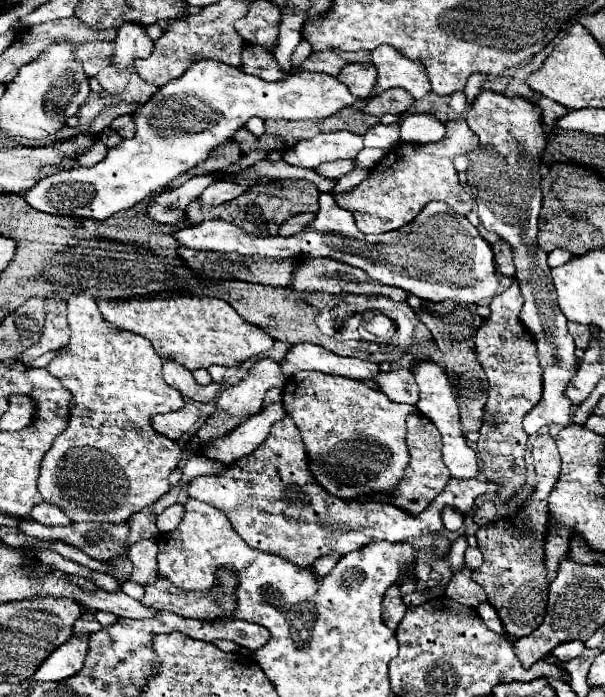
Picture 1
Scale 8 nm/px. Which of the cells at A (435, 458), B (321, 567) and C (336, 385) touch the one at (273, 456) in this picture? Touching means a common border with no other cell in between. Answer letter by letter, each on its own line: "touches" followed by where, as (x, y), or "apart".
A: touches (399, 507)
B: touches (326, 554)
C: touches (308, 463)

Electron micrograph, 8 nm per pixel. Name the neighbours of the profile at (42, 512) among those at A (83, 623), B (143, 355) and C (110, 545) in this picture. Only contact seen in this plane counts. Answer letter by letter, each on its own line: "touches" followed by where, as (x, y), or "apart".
A: apart
B: touches (59, 508)
C: touches (46, 524)

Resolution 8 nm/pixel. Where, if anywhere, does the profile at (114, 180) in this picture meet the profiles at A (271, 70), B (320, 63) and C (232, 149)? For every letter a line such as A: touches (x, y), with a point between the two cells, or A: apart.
A: touches (261, 78)
B: touches (317, 71)
C: touches (196, 164)

